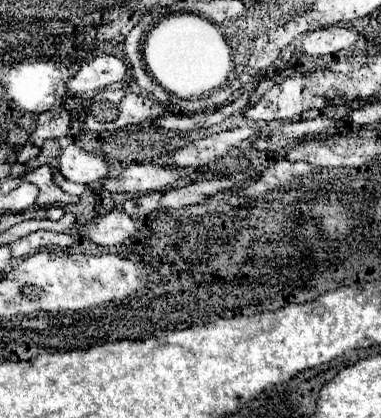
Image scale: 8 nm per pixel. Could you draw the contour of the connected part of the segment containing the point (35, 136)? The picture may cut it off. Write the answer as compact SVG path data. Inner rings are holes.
M56 108L56 110L42 112L38 116L36 130L30 134L30 138L26 140L22 152L18 154L18 162L24 164L30 158L36 158L38 152L40 152L40 148L42 148L42 144L46 140L64 138L68 134L68 128L70 128L70 112L68 110Z

